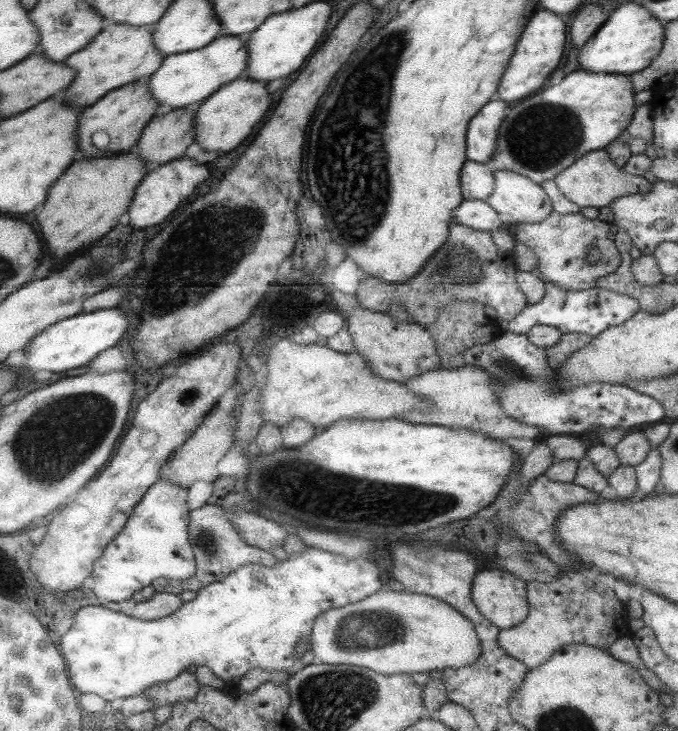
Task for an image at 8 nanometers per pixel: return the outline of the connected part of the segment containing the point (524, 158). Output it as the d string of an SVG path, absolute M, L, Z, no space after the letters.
M586 70L570 72L560 84L550 84L550 88L505 110L505 120L498 129L498 144L490 164L498 170L523 174L538 184L544 180L554 180L558 173L574 164L584 154L604 149L607 144L619 138L632 122L638 107L634 99L635 93L631 75L593 73Z

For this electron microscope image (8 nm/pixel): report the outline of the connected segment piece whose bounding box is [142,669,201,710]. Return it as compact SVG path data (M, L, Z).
M188 669L174 680L154 684L142 693L153 702L153 710L155 710L159 706L174 705L178 701L194 698L200 686L194 676L194 669Z

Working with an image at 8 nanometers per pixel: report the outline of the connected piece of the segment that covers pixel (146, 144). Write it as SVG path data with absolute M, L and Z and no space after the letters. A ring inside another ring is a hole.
M195 107L154 115L134 149L152 167L184 157L186 148L195 142L194 123Z

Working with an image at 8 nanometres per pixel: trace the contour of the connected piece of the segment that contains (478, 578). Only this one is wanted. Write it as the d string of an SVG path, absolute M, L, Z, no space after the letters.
M504 568L476 573L473 578L471 597L486 620L504 630L520 625L528 617L530 610L527 584L512 573L506 572Z

